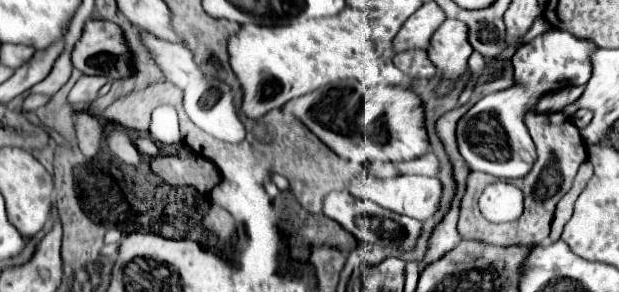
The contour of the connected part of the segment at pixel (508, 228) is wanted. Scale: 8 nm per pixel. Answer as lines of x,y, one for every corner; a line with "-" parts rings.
529,113
525,117
525,123
527,123
531,139
537,147
537,161
525,177
511,179
511,183
523,191
523,207
525,207
523,215
511,223
485,221
485,217
481,215
481,211
477,207
477,199
489,183
495,183
495,177
487,175
487,173
471,173
467,179
467,191
461,201
461,217
459,217
459,231
461,231
463,239
479,239
479,241
487,241
493,245
513,245
513,243
541,245
541,243
547,243
555,205
571,189
573,177
575,177
579,165
587,159
587,153
585,153
585,145
583,145
583,139
579,137
577,127
563,113
555,113
555,115

